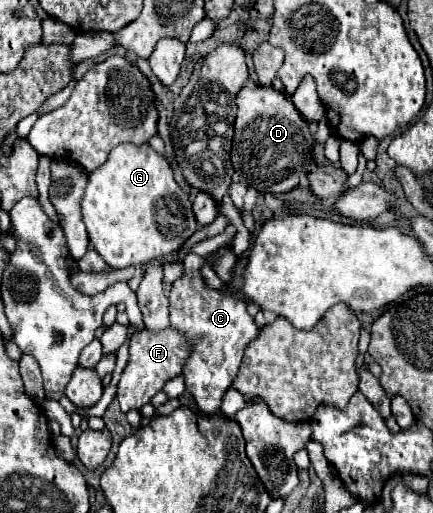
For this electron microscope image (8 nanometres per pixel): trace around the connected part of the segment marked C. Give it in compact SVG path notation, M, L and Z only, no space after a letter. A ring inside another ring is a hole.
M187 253L183 265L185 275L173 283L169 295L171 327L175 327L175 331L179 331L189 345L189 357L183 365L185 385L193 393L197 407L203 413L213 415L219 411L223 395L237 375L247 343L257 337L259 329L255 325L255 319L249 315L245 301L221 295L219 291L213 291L203 283L199 273L203 257Z

